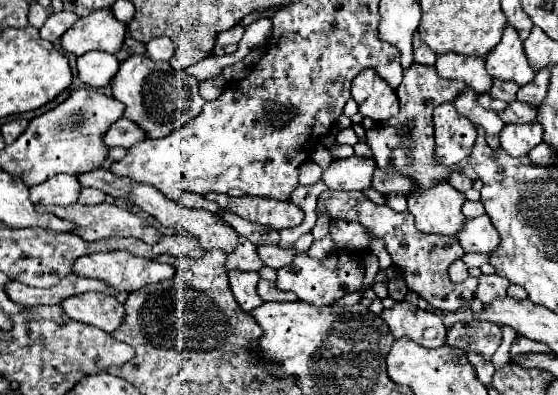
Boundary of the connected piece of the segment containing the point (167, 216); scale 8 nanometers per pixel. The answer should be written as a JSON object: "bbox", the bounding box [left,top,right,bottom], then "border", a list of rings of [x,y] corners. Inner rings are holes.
{"bbox":[77,169,239,253],"border":[[[93,169],[93,171],[89,171],[89,173],[79,175],[77,179],[79,179],[79,183],[81,183],[83,187],[97,187],[97,189],[101,189],[101,191],[107,193],[107,195],[125,197],[125,199],[133,201],[133,203],[139,205],[145,213],[149,213],[149,215],[153,215],[155,219],[159,219],[165,227],[173,227],[173,229],[177,229],[177,231],[187,231],[187,233],[195,235],[205,251],[209,251],[209,249],[223,249],[225,253],[233,253],[233,249],[235,249],[235,245],[237,245],[237,239],[239,239],[237,233],[235,233],[229,225],[225,225],[223,221],[219,221],[213,213],[209,213],[209,211],[205,211],[205,209],[187,209],[187,207],[183,207],[183,205],[167,199],[159,189],[155,189],[155,187],[151,187],[151,185],[139,183],[139,181],[135,181],[135,179],[129,179],[129,177],[117,177],[117,175],[113,175],[111,171],[107,171],[107,169]]]}

